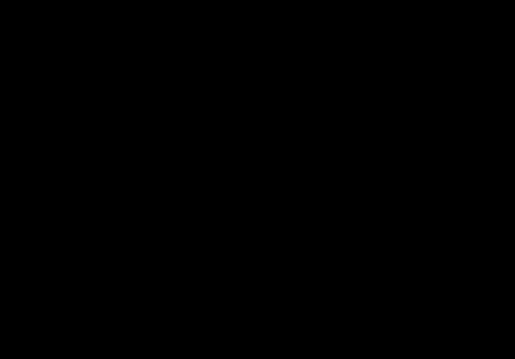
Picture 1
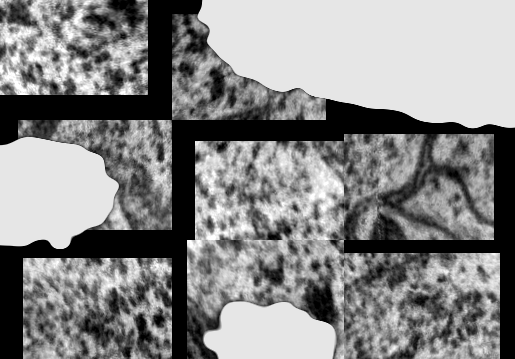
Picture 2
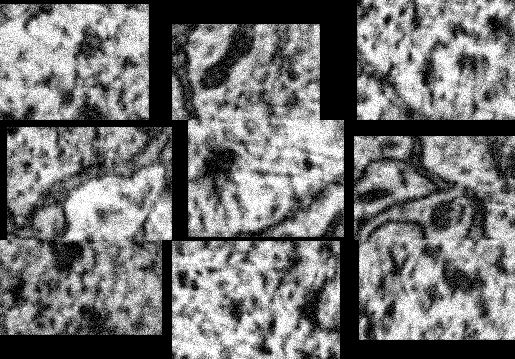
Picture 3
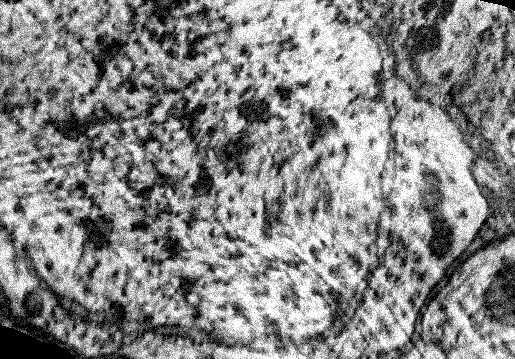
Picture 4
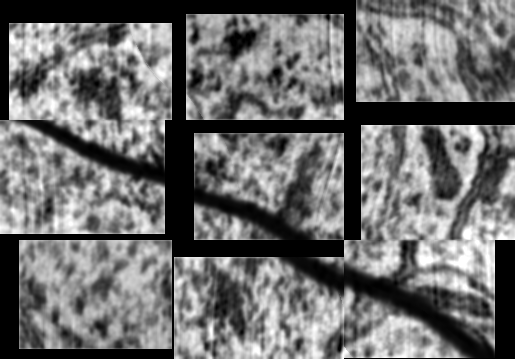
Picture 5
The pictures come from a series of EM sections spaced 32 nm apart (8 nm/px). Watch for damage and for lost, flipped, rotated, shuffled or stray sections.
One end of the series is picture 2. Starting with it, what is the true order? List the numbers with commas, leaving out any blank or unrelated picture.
2, 4, 3, 5

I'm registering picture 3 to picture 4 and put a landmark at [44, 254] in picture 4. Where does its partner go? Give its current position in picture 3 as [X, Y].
[277, 201]

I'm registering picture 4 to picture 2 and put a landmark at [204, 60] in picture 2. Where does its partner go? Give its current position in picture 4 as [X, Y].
[171, 261]

